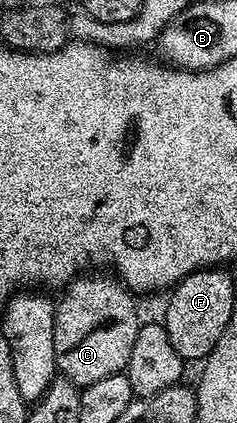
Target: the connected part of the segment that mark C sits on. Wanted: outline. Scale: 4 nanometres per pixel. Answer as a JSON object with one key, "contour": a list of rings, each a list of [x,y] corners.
{"contour":[[[82,274],[65,285],[63,292],[54,310],[57,371],[80,390],[100,378],[125,373],[140,327],[131,289],[110,274]]]}

